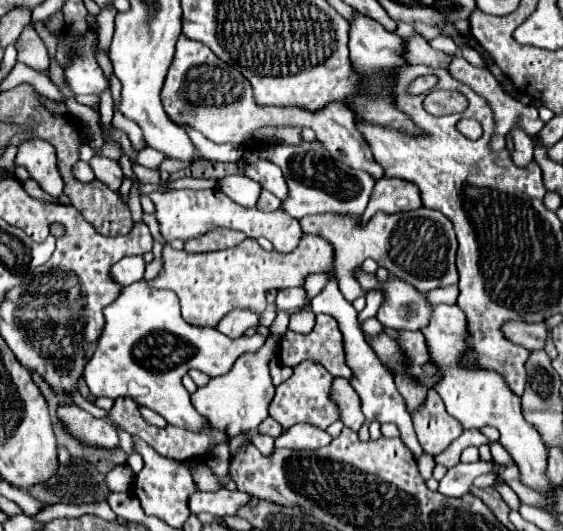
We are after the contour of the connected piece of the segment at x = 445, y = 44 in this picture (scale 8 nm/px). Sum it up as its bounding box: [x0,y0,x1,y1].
[429,35,459,55]

